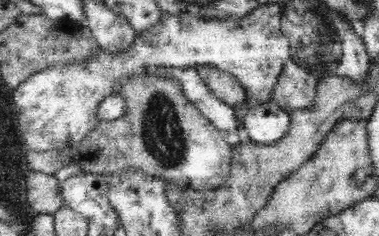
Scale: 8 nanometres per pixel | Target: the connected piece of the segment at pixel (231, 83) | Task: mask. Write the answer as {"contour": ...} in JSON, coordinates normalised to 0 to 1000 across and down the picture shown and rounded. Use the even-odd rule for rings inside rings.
{"contour":[[[517,280],[533,343],[554,373],[559,398],[591,441],[615,453],[646,428],[646,381],[612,318],[570,292],[565,280]]]}

